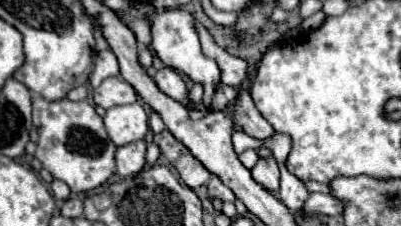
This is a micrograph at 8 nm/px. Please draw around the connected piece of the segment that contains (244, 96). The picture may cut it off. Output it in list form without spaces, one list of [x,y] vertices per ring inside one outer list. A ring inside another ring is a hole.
[[[237,89],[237,99],[227,105],[225,113],[233,119],[235,125],[239,125],[247,135],[255,139],[265,139],[273,133],[273,127],[263,119],[259,109],[255,107],[255,101],[247,89]]]

